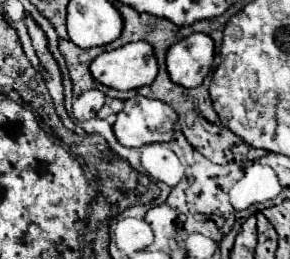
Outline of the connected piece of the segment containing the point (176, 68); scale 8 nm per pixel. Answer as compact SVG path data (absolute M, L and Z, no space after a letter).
M193 33L167 51L167 69L175 83L183 87L199 87L213 69L215 41L211 35Z

